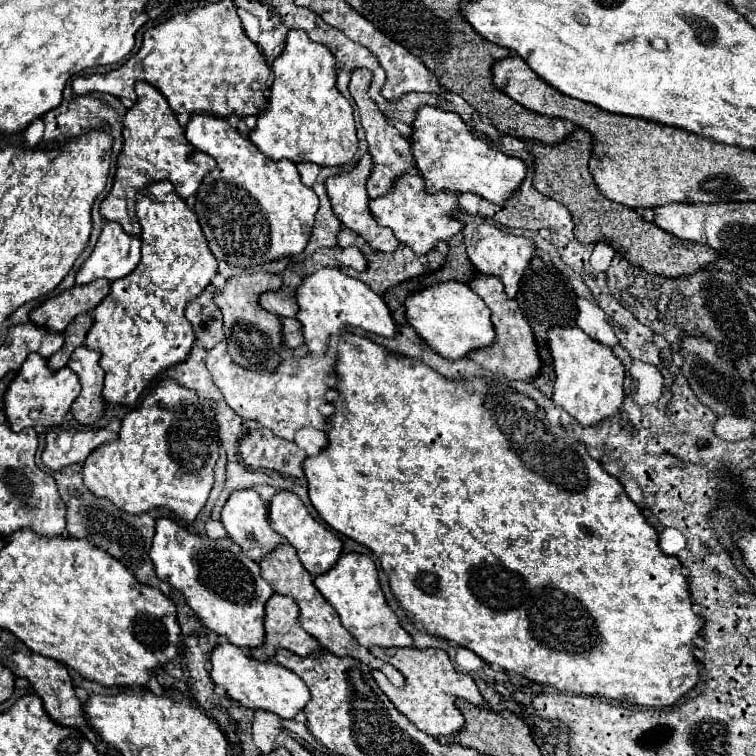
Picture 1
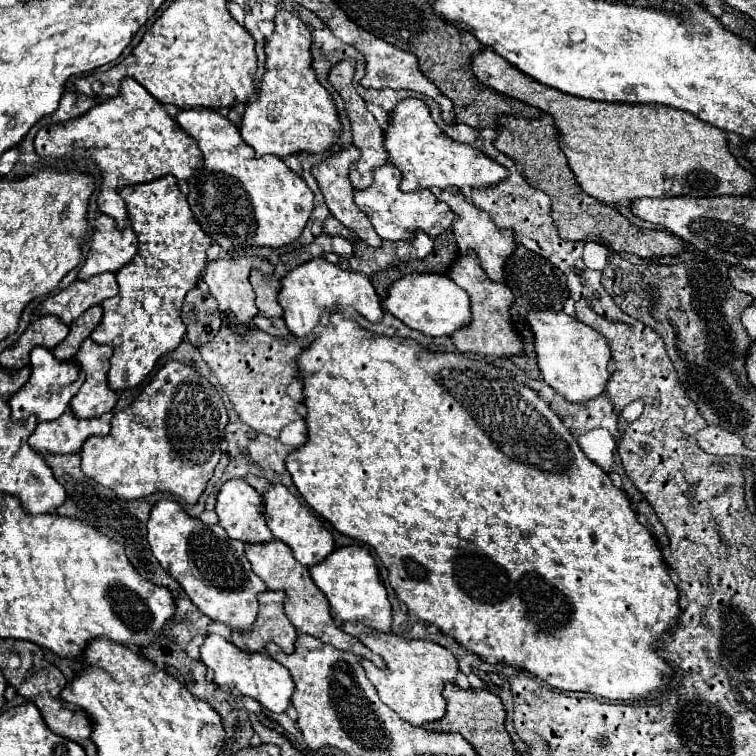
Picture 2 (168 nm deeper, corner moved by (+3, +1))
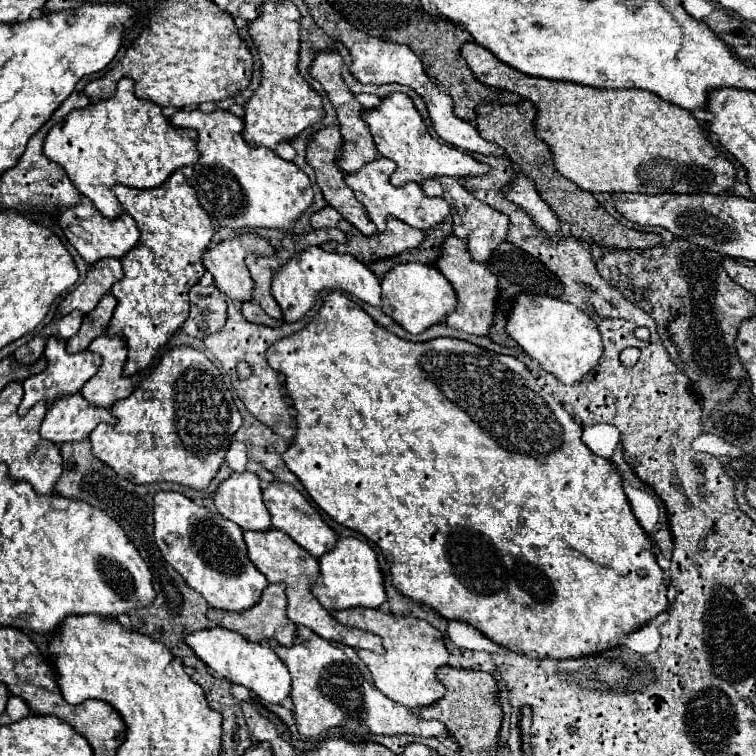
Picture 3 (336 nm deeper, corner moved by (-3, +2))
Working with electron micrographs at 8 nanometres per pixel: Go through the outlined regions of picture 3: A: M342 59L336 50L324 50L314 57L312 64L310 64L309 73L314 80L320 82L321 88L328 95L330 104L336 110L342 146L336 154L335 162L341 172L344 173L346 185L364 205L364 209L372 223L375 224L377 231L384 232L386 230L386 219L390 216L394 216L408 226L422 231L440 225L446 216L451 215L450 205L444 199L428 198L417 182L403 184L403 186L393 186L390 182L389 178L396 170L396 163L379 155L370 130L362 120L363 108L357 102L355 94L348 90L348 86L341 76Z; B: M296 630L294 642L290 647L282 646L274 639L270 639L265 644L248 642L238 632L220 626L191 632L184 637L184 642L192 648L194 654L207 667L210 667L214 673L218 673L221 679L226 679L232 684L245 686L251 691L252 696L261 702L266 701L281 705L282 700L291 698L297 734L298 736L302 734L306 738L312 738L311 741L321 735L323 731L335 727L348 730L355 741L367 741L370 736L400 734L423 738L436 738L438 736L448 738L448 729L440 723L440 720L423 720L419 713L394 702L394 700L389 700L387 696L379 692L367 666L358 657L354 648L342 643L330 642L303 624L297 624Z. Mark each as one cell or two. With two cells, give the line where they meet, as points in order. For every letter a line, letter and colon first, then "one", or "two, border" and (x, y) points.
A: two, border (379, 156), (368, 161), (358, 171), (344, 173)
B: two, border (267, 642), (268, 647), (287, 667), (290, 677), (289, 697)

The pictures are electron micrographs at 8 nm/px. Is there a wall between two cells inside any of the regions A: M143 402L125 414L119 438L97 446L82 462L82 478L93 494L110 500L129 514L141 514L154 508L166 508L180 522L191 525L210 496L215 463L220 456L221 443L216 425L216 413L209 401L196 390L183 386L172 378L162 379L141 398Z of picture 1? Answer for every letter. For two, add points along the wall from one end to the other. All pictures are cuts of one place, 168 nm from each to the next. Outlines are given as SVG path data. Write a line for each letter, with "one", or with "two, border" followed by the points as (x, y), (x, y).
A: one

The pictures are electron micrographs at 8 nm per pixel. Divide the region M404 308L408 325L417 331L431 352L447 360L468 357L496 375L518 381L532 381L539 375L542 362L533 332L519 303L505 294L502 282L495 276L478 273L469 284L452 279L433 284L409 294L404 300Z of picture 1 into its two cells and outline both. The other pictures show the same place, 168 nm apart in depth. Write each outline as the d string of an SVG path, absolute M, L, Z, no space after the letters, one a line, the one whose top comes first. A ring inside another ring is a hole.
M478 273L468 285L491 311L491 323L495 329L493 344L473 350L468 358L496 375L518 381L532 381L539 375L542 362L533 332L519 303L505 294L502 282L495 276Z
M451 279L413 292L405 298L404 308L408 325L417 331L418 336L430 347L431 352L439 354L447 360L456 361L468 357L473 350L493 344L495 329L491 323L491 311L485 302L475 294L475 291L464 282Z

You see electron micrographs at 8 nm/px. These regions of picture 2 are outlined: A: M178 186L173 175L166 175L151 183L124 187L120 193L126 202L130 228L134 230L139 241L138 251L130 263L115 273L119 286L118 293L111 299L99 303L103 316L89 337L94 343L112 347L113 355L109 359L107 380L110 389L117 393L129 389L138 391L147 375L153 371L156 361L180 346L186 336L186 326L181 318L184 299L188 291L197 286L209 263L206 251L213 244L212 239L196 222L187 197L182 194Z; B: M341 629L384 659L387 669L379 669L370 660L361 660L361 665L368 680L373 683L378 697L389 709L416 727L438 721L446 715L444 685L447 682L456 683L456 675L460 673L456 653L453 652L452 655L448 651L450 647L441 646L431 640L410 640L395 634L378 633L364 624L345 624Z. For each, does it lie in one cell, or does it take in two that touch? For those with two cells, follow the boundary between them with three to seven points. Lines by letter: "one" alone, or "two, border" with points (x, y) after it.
A: one
B: one

